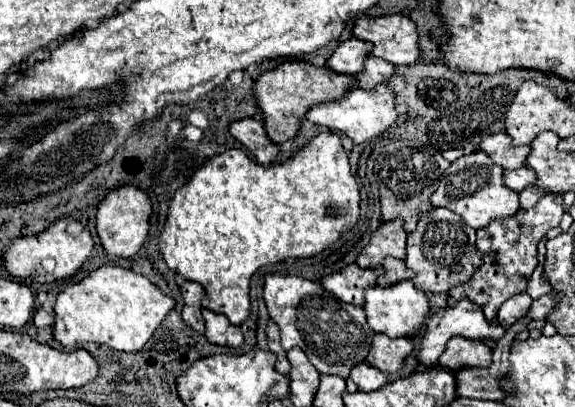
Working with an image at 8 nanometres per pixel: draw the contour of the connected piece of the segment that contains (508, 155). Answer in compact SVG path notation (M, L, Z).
M504 132L484 136L478 144L478 150L484 150L494 160L494 164L506 170L516 170L524 166L530 152L528 146L514 146L510 136L506 136Z

